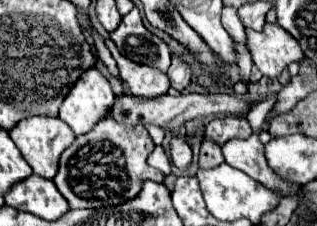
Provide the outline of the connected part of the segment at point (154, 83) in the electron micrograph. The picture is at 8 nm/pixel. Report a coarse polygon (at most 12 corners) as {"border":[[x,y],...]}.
{"border":[[106,39],[120,79],[138,97],[168,91],[166,73],[130,61]]}

